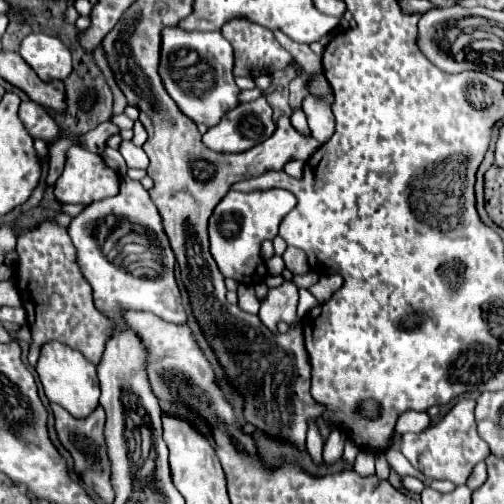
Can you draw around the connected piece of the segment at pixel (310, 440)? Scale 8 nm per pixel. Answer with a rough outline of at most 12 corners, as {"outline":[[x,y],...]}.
{"outline":[[309,420],[307,452],[315,466],[323,464],[323,440]]}

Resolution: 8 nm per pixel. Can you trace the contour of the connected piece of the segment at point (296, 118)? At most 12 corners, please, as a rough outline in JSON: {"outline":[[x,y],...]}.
{"outline":[[301,108],[291,114],[291,124],[301,136],[311,136]]}

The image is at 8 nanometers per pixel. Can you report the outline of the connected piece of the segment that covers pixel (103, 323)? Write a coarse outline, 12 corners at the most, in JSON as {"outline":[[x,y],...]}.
{"outline":[[67,228],[19,234],[15,278],[39,346],[101,360],[111,322],[93,306]]}

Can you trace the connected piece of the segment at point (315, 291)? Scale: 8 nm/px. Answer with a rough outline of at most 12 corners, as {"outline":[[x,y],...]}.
{"outline":[[323,274],[309,292],[325,302],[343,286],[339,274]]}

